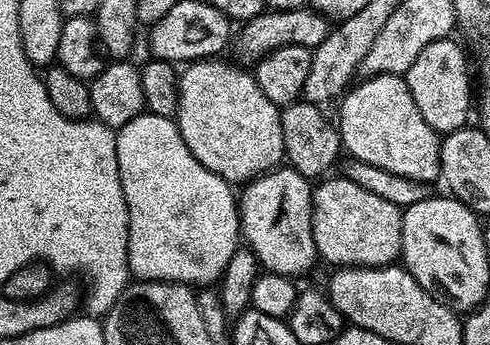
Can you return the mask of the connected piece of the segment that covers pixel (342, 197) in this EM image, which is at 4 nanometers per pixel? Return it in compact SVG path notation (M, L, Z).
M344 176L326 177L313 186L313 239L317 253L337 268L372 268L398 261L403 236L402 207L390 204Z

